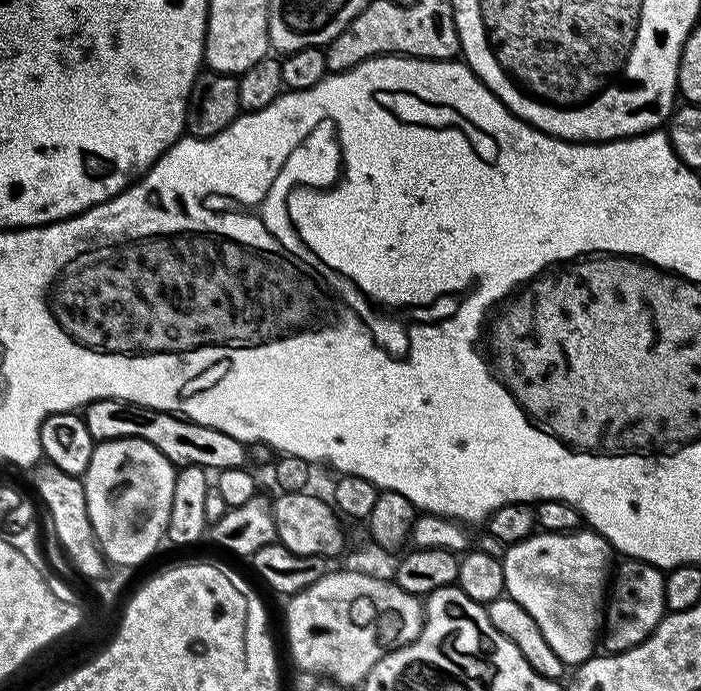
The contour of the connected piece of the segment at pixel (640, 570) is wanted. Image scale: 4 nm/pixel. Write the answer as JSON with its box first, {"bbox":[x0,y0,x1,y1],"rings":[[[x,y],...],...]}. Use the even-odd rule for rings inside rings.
{"bbox":[602,558,666,654],"rings":[[[628,558],[623,563],[611,577],[607,604],[602,613],[602,648],[608,654],[625,652],[641,644],[666,615],[665,573],[644,560]]]}

